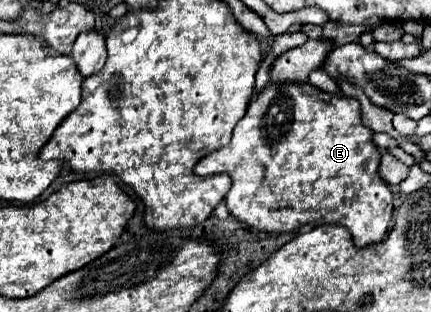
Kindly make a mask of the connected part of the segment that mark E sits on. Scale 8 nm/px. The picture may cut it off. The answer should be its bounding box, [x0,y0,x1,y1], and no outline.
[194,83,392,249]

